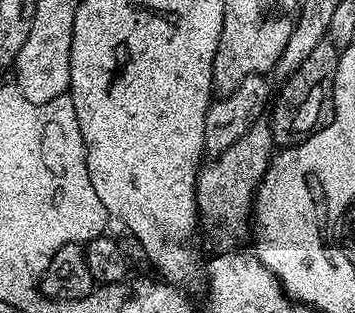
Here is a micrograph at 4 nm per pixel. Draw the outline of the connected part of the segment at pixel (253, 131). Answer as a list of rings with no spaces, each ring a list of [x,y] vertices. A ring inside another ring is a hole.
[[[268,125],[252,126],[231,148],[200,167],[197,176],[197,217],[199,230],[218,251],[233,252],[251,234],[253,203],[257,186],[265,178],[269,159],[275,153],[273,131]],[[209,162],[209,163],[208,163]]]

